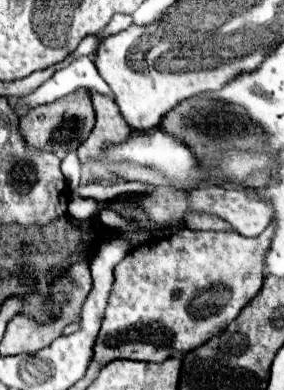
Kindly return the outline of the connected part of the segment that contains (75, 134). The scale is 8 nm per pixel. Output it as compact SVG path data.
M84 88L56 100L52 104L44 104L34 110L28 110L28 114L24 114L20 118L22 132L26 134L26 142L34 144L42 150L48 150L48 152L76 150L78 144L84 142L88 138L88 134L92 132L94 122L96 122L96 112L94 112L94 106L90 100L90 92Z

